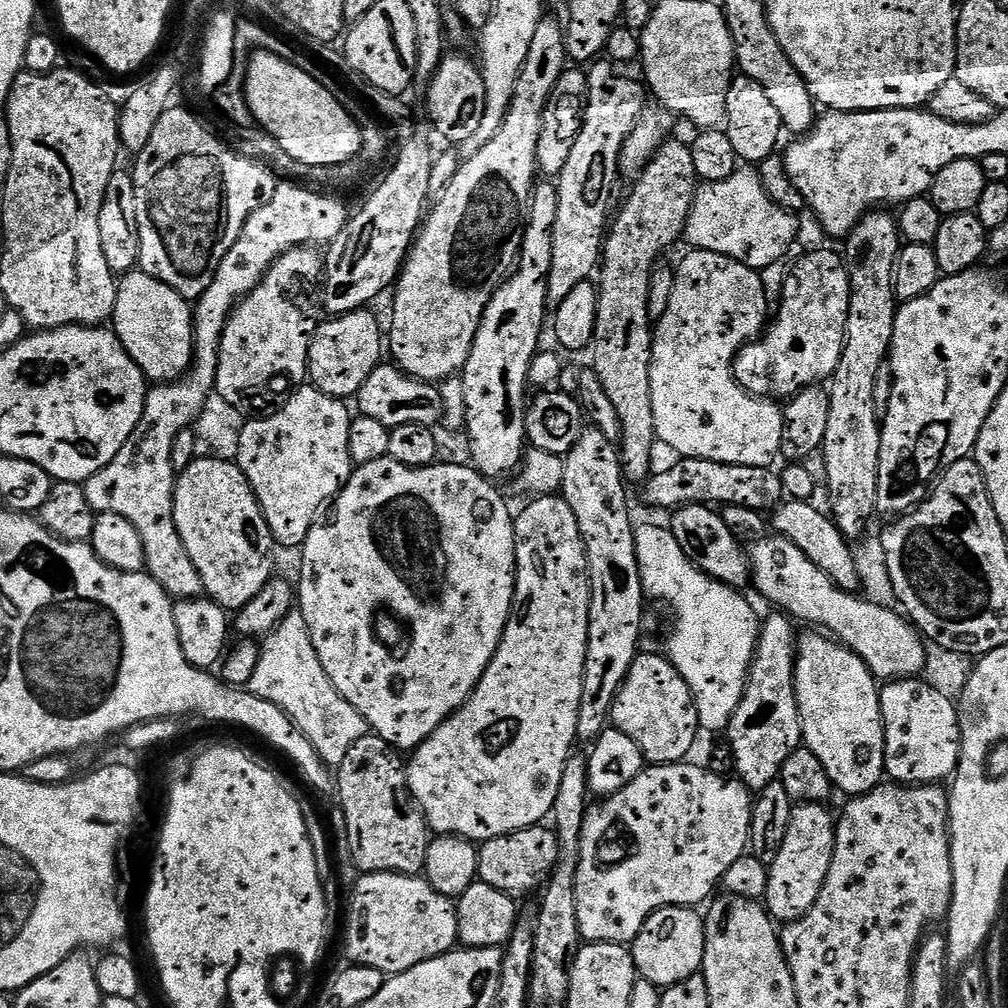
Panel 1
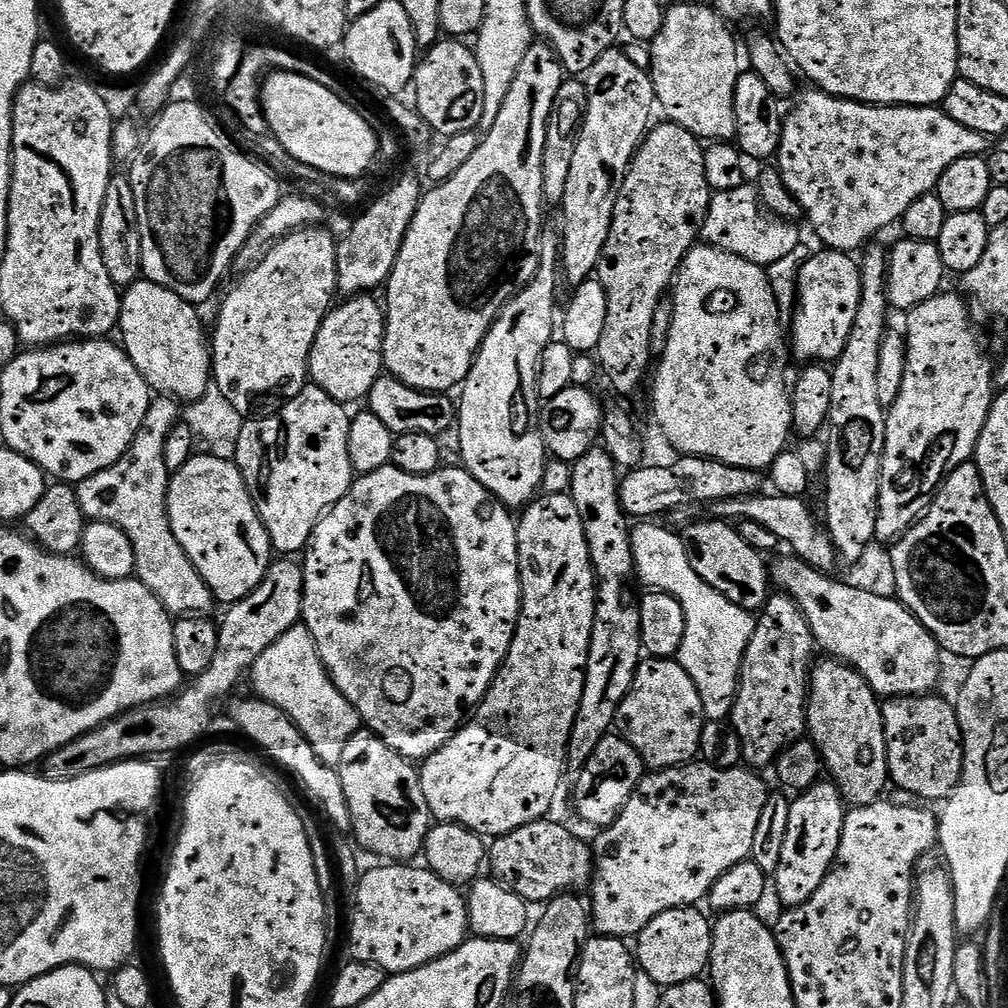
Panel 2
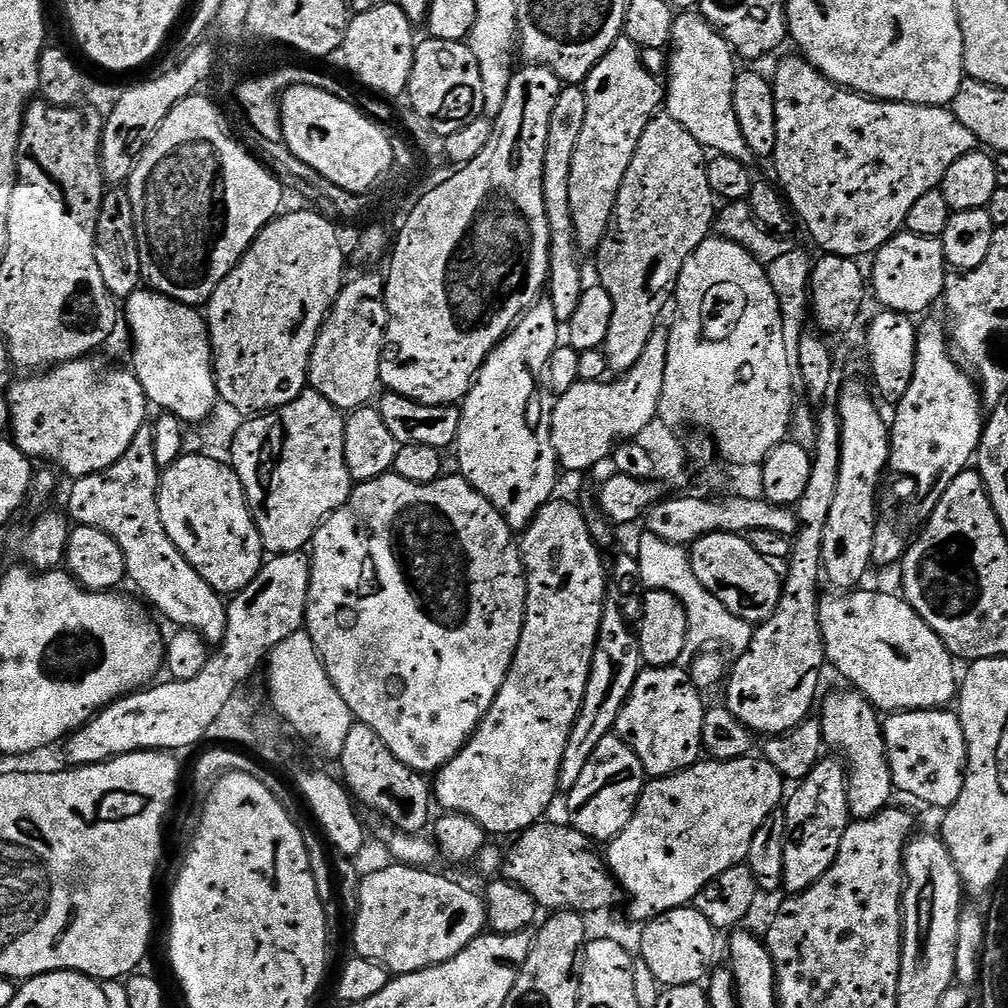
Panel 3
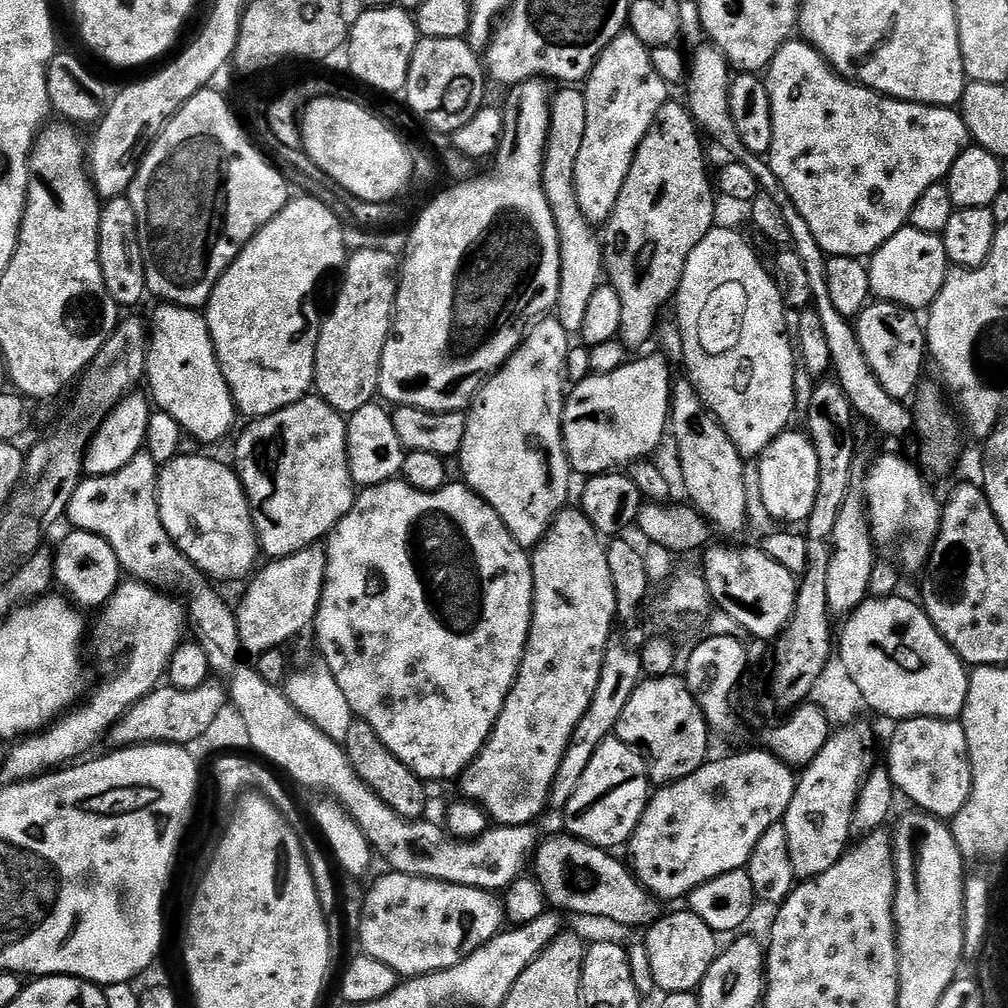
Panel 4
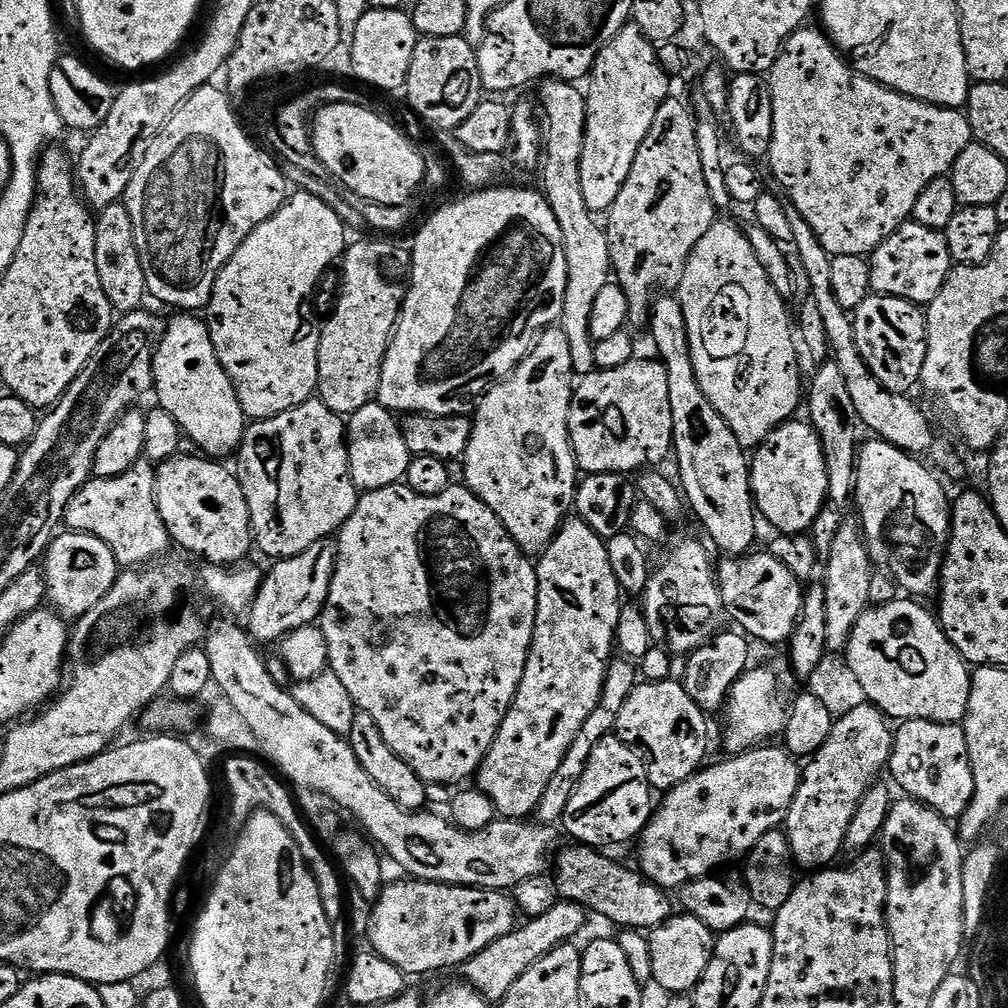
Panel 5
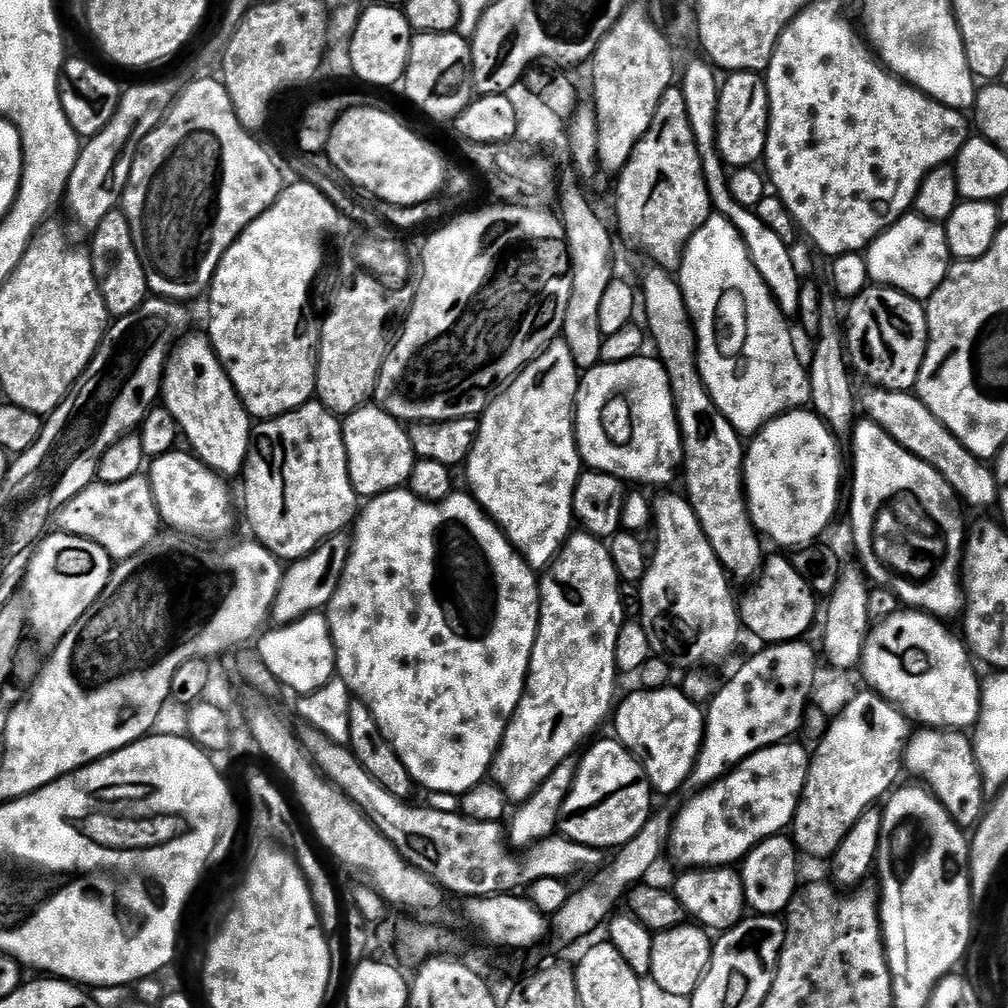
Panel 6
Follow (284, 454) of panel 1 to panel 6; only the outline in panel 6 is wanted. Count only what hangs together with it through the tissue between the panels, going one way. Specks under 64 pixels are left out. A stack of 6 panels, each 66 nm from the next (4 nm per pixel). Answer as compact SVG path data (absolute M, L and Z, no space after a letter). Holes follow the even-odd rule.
M309 402L296 408L293 412L287 412L281 416L275 416L273 420L259 421L253 427L252 441L248 447L248 456L244 459L242 477L244 476L244 512L248 515L248 524L252 527L252 532L257 541L265 548L276 555L276 559L281 562L291 562L293 560L303 560L312 551L323 544L334 534L345 531L357 519L358 497L354 486L350 482L350 470L348 469L348 455L346 454L346 442L344 441L344 426L341 417L330 411L325 404L319 402Z

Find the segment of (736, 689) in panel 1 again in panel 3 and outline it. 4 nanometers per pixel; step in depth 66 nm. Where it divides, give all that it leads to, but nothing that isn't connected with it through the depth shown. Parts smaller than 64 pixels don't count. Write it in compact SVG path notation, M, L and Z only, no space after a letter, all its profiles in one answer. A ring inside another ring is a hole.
M645 531L643 535L640 545L634 549L640 567L639 583L644 583L644 588L648 590L668 591L684 604L688 615L687 651L699 654L709 646L723 646L725 649L733 648L733 653L736 654L745 652L752 641L753 625L730 614L730 610L726 610L726 606L722 606L722 602L718 602L718 598L714 598L714 594L710 594L710 590L702 586L702 582L698 582L689 553L681 545L662 542L662 538L649 531Z

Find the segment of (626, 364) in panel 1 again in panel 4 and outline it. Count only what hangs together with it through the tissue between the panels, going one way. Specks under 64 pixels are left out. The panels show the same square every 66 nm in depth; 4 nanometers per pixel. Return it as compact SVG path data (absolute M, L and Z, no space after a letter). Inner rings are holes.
M675 102L664 104L662 110L658 110L646 138L642 138L630 166L630 174L626 174L626 182L622 182L622 194L618 194L618 202L614 202L608 223L603 225L604 276L622 302L619 339L625 349L640 348L651 338L660 308L673 303L694 246L698 246L698 242L702 242L702 238L706 238L708 231L717 223L717 197L710 172L708 176L708 164L704 161L703 143L705 141L685 105Z

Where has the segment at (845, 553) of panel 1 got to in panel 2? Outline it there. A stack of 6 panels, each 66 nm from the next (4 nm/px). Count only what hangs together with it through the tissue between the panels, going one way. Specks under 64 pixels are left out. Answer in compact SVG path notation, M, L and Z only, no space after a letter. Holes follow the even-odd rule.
M757 494L747 498L730 498L729 500L719 500L710 506L710 512L715 519L725 522L739 522L749 520L758 522L758 526L766 526L770 534L779 538L781 545L789 544L791 551L799 559L819 572L828 574L832 567L838 564L836 548L832 545L832 539L828 536L827 527L818 519L814 513L808 509L807 499L798 496L782 496L771 494L764 496Z

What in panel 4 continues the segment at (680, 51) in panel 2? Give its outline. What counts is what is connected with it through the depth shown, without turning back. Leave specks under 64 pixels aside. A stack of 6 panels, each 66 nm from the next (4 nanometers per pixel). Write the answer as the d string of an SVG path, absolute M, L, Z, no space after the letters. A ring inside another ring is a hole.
M714 46L707 47L697 52L689 67L686 82L686 89L688 88L687 109L703 135L707 139L712 138L716 145L728 152L730 154L729 159L733 163L746 166L750 174L754 175L761 191L768 194L773 199L773 203L776 203L779 207L780 200L784 200L784 196L788 195L786 188L782 182L778 181L778 176L772 172L771 165L763 157L756 156L752 151L747 150L740 137L738 137L737 127L734 126L733 116L729 112L728 90L732 81L730 66L718 48Z

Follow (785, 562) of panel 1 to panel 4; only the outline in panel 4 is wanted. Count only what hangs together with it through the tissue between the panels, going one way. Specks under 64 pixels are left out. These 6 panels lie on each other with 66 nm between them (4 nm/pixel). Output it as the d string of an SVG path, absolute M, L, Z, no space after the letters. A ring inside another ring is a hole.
M893 594L883 598L869 598L863 600L858 607L843 621L844 629L838 632L838 660L844 663L844 668L848 671L848 676L852 679L851 687L860 692L863 703L880 716L889 716L892 722L901 720L913 720L919 716L935 716L938 720L955 720L963 717L964 707L966 706L966 694L968 693L969 669L966 667L960 655L954 651L949 644L938 634L938 630L930 622L930 618L923 610L923 607L915 599L903 600L900 594Z

